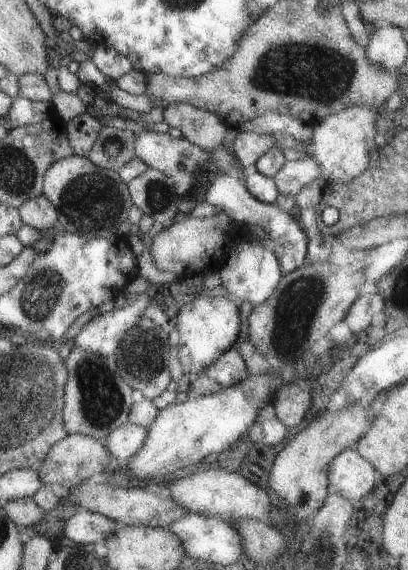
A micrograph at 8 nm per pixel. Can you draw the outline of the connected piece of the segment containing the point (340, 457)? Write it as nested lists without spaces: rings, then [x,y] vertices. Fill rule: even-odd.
[[[355,448],[342,450],[328,464],[328,487],[326,494],[338,494],[347,500],[365,496],[375,484],[383,482],[383,476],[363,460]]]

